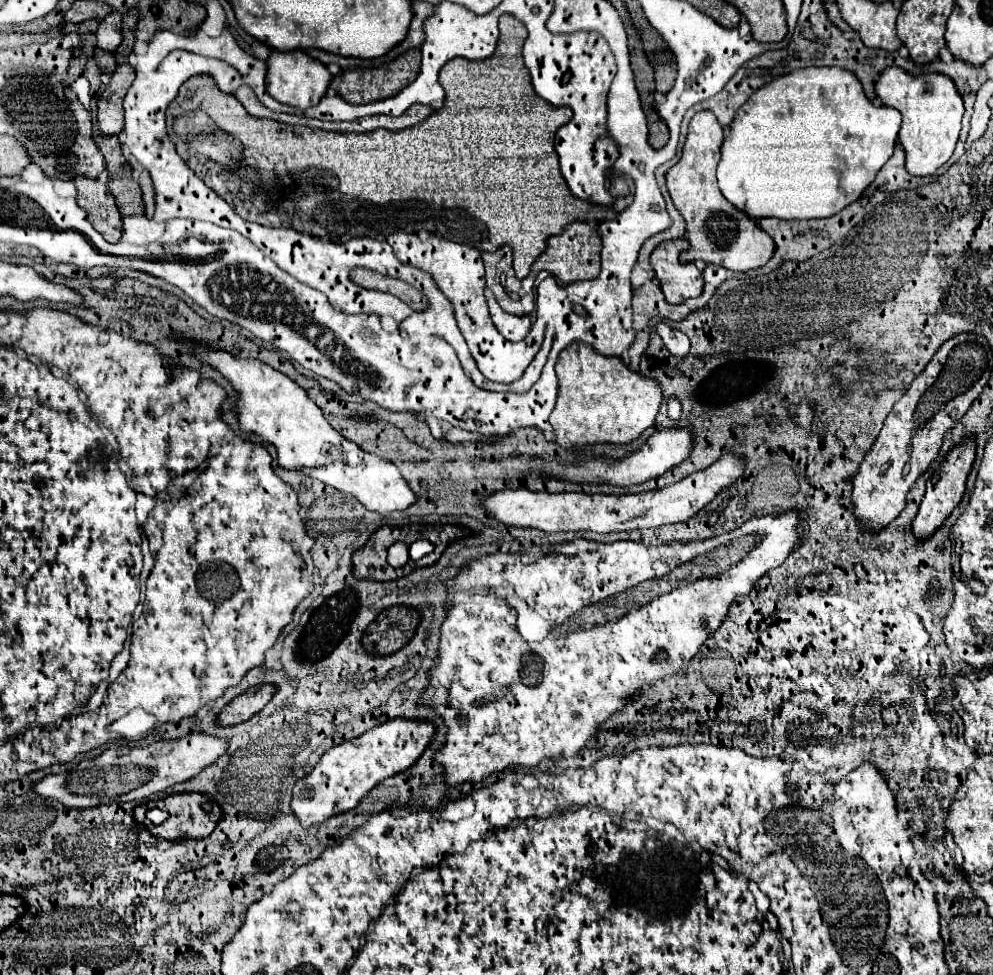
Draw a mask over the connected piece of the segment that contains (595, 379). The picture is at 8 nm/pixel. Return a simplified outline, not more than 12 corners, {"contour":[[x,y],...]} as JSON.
{"contour":[[572,343],[550,415],[560,447],[624,445],[662,405],[654,377]]}

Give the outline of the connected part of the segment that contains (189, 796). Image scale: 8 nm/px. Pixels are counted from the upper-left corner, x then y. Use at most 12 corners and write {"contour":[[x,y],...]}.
{"contour":[[200,793],[168,795],[170,817],[152,825],[134,809],[134,821],[158,839],[204,839],[222,817],[218,805],[204,811]]}

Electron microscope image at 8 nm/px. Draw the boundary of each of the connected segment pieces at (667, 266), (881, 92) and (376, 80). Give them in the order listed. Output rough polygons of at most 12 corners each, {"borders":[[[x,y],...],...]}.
{"borders":[[[666,241],[652,251],[668,303],[702,293],[702,273],[678,255],[688,241]],[[888,67],[876,81],[902,113],[912,175],[932,175],[956,147],[964,105],[942,73]],[[420,49],[370,69],[346,69],[330,89],[348,103],[402,91],[420,71]]]}

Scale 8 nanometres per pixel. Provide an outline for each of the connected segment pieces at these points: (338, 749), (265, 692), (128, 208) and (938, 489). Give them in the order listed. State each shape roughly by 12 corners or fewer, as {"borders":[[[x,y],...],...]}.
{"borders":[[[396,717],[328,749],[292,789],[312,827],[408,769],[430,723]],[[272,685],[250,687],[218,713],[216,723],[248,721],[274,695]],[[96,133],[108,187],[122,215],[144,213],[118,137]],[[974,441],[944,457],[926,483],[912,523],[928,539],[960,503],[976,457]]]}

